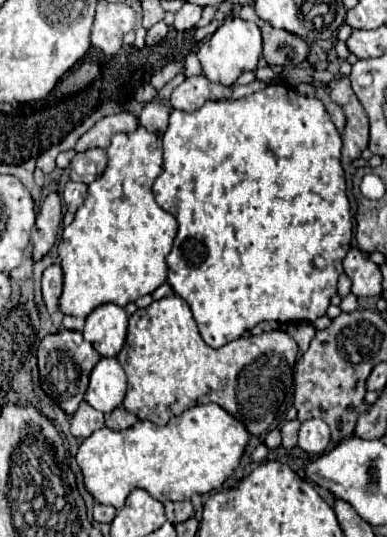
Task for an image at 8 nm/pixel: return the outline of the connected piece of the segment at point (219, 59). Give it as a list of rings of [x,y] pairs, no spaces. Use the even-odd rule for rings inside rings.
[[[239,16],[225,18],[225,22],[215,30],[215,34],[199,46],[197,58],[201,62],[203,74],[211,82],[231,86],[243,72],[257,68],[257,62],[261,58],[261,30],[257,24],[247,22]]]

